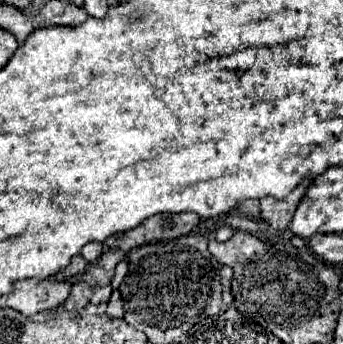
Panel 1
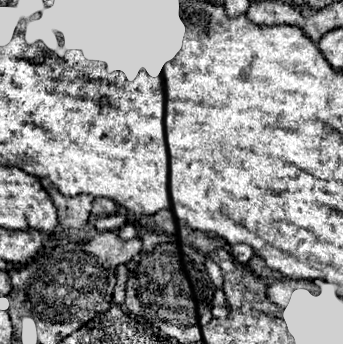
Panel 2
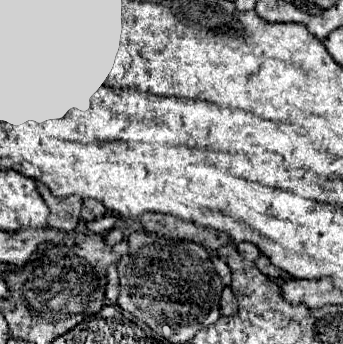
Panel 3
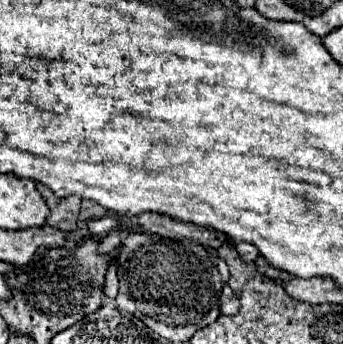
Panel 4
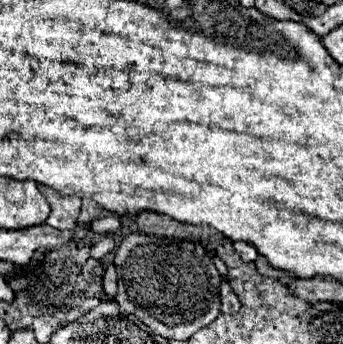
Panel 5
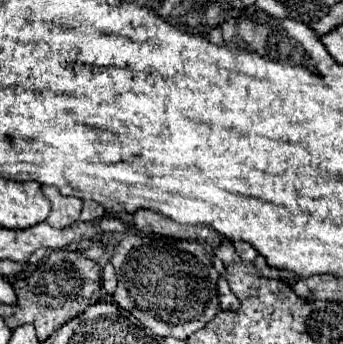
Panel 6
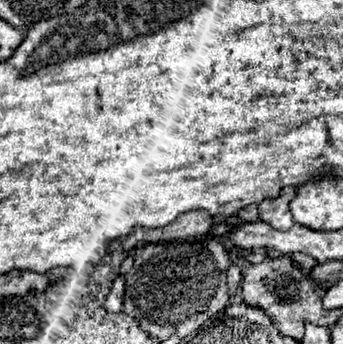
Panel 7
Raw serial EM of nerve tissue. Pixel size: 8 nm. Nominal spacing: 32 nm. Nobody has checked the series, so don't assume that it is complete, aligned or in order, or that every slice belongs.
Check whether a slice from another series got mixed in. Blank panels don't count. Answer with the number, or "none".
none

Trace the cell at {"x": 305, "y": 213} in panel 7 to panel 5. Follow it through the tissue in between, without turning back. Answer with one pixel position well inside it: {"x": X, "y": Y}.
{"x": 7, "y": 204}

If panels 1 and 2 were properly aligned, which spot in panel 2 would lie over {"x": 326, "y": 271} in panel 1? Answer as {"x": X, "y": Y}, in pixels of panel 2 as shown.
{"x": 22, "y": 270}

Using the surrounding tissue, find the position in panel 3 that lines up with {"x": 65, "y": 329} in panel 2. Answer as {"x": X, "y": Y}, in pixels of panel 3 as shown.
{"x": 60, "y": 330}

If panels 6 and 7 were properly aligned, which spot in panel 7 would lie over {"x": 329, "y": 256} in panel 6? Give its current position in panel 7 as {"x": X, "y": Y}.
{"x": 15, "y": 253}

